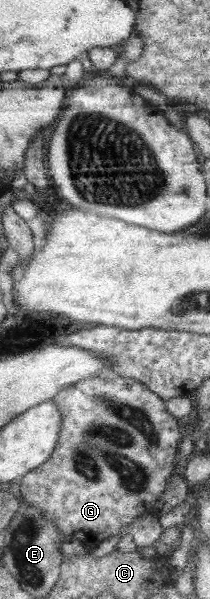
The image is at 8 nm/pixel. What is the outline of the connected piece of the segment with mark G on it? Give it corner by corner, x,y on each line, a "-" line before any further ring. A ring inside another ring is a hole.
109,372
103,376
89,377
83,380
78,380
75,384
62,388
52,398
52,401
57,405
57,408
62,414
58,441
53,449
48,461
45,461
40,467
29,471
27,475
23,475
21,480
20,495
25,500
26,505
33,506
39,509
43,515
55,519
59,531
63,536
72,536
73,540
78,540
86,544
89,550
93,549
96,544
103,540
108,540
112,537
123,537
127,533
127,527
133,523
133,520
141,517
145,512
155,512
155,503
161,499
163,491
167,488
167,483
170,481
170,476
176,472
177,460
185,454
185,451
180,447
182,435
179,431
179,424
172,414
169,414
166,409
166,404
162,398
159,398
154,392
151,392
142,382
138,380
119,376
117,373

